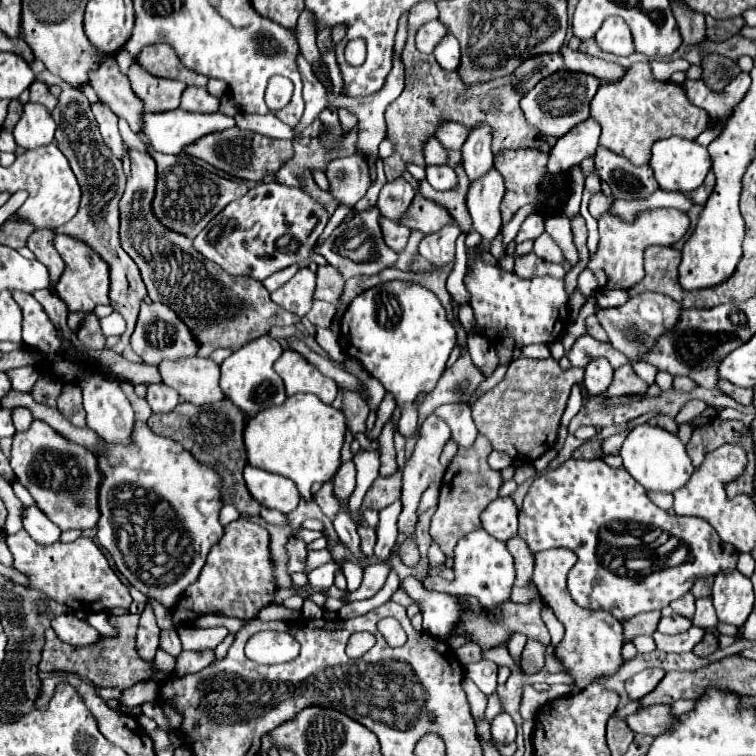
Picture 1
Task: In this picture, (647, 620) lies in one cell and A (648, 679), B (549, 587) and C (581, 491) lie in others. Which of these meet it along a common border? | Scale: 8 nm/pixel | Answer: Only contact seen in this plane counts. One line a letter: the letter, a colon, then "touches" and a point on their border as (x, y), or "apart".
A: apart
B: touches (622, 632)
C: touches (641, 612)

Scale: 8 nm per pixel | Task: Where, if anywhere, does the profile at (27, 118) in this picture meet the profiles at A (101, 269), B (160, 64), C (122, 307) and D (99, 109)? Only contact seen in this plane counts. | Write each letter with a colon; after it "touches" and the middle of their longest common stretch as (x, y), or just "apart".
A: apart
B: apart
C: touches (54, 125)
D: apart

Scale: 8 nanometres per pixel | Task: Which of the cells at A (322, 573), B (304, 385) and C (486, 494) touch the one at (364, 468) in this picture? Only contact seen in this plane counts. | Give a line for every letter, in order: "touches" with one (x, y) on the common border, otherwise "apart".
A: apart
B: apart
C: apart

